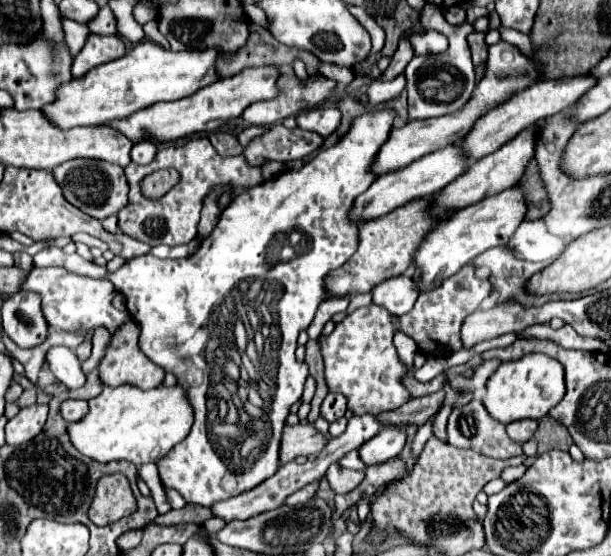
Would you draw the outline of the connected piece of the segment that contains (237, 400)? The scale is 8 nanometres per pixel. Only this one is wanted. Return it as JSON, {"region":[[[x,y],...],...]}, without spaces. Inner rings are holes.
{"region":[[[381,109],[381,111],[373,111],[373,113],[363,113],[359,117],[355,117],[351,121],[351,127],[349,131],[329,149],[323,149],[319,151],[317,157],[313,157],[303,169],[299,171],[285,171],[257,187],[251,187],[249,191],[241,193],[219,217],[219,223],[215,225],[215,229],[211,231],[209,237],[205,237],[197,249],[195,255],[187,257],[187,259],[157,259],[153,255],[143,255],[143,257],[135,257],[131,261],[127,261],[121,269],[117,269],[115,273],[109,273],[105,267],[99,267],[97,263],[91,263],[91,261],[85,261],[81,259],[77,253],[73,255],[67,255],[63,253],[61,249],[43,249],[39,251],[33,259],[35,259],[35,265],[37,267],[63,267],[71,273],[77,273],[77,275],[89,275],[89,277],[97,277],[97,279],[111,279],[113,287],[117,289],[117,293],[121,293],[125,297],[127,303],[127,309],[131,313],[131,317],[141,325],[141,337],[139,337],[139,347],[141,351],[157,365],[161,365],[165,371],[171,371],[177,375],[177,381],[181,387],[187,387],[187,393],[189,393],[189,401],[195,409],[195,423],[191,427],[191,433],[179,443],[175,445],[159,463],[159,477],[161,477],[161,483],[165,487],[171,487],[175,491],[179,491],[183,495],[183,499],[187,503],[195,503],[195,505],[201,505],[201,507],[211,507],[213,503],[221,501],[221,499],[229,499],[233,495],[239,495],[239,493],[245,493],[253,487],[257,487],[259,483],[263,483],[265,479],[269,479],[271,475],[277,473],[279,469],[279,443],[281,443],[281,431],[285,427],[285,419],[291,411],[291,405],[301,399],[301,393],[303,393],[303,385],[309,377],[309,367],[307,363],[299,363],[295,359],[295,349],[297,349],[297,337],[299,337],[299,331],[301,329],[307,329],[309,323],[313,321],[315,317],[315,311],[319,307],[319,303],[327,297],[327,291],[325,291],[325,277],[329,271],[335,271],[339,269],[355,251],[357,251],[357,245],[359,245],[359,225],[363,223],[361,219],[355,219],[351,217],[351,211],[353,211],[353,203],[357,199],[357,195],[361,195],[363,191],[367,191],[371,187],[371,183],[379,177],[371,171],[371,165],[375,161],[375,155],[379,153],[381,145],[389,139],[389,133],[393,129],[393,119],[397,117],[397,113],[393,109]],[[185,341],[195,341],[191,345],[195,345],[195,355],[189,355],[189,357],[183,357],[183,349],[181,345]],[[219,423],[225,423],[227,429],[225,429],[225,435],[219,435],[217,429],[213,429],[215,425]],[[225,477],[231,477],[231,487],[233,491],[225,491],[223,487],[223,479]]]}

